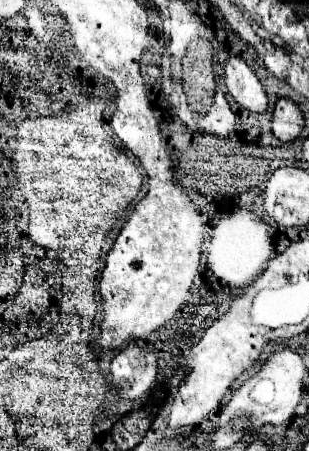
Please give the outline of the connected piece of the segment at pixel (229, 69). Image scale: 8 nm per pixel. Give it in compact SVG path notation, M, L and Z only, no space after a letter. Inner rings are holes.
M230 56L224 66L224 80L226 88L232 98L246 110L264 112L268 98L264 86L260 84L258 76L250 70L250 66L240 56Z

